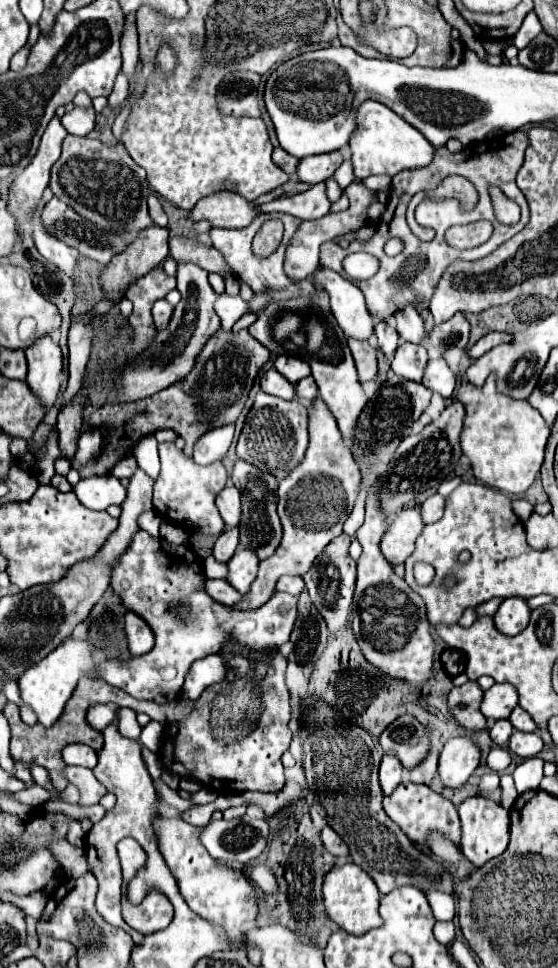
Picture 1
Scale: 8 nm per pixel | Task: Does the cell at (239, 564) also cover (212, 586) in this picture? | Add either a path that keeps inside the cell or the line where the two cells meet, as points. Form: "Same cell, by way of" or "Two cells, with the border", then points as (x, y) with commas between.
Two cells, with the border (226, 579), (226, 581), (232, 587), (234, 587), (234, 589), (237, 589), (238, 593), (242, 594), (243, 596)

